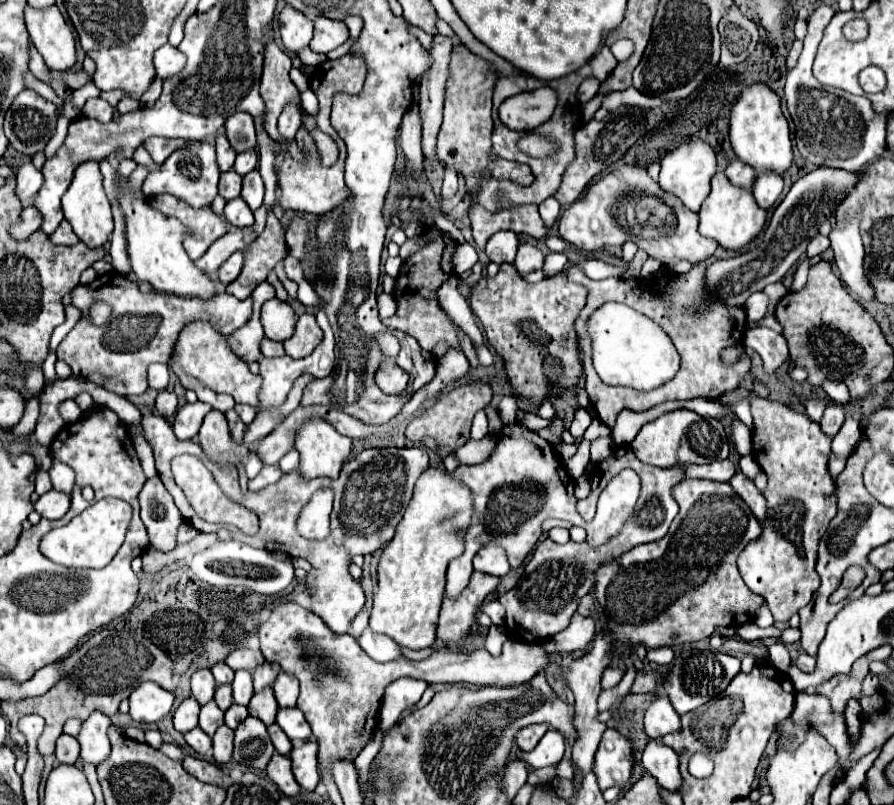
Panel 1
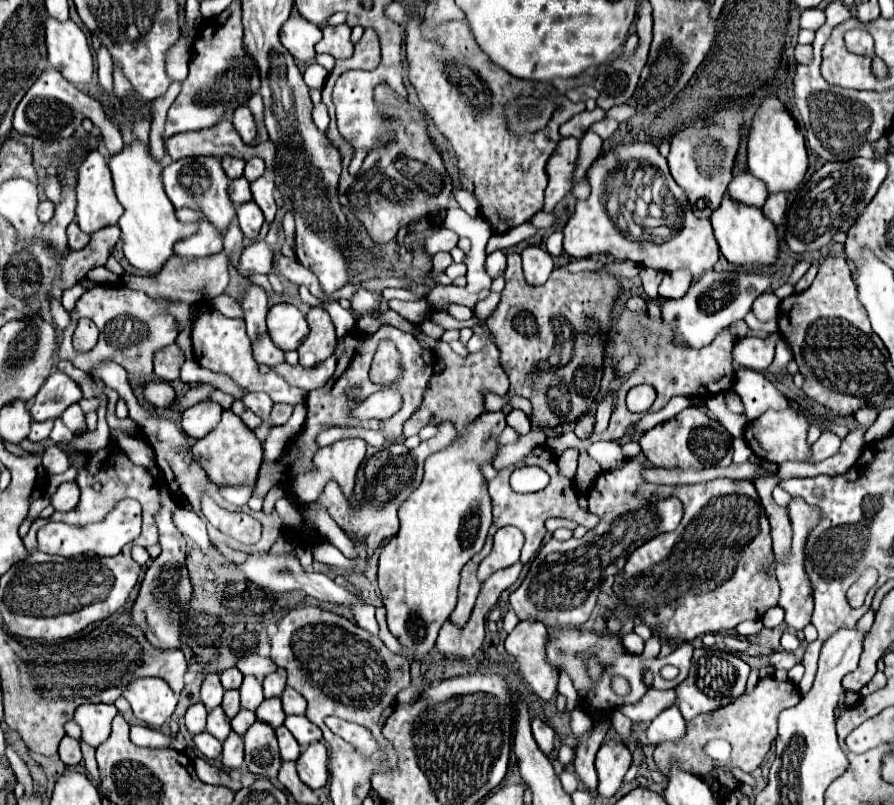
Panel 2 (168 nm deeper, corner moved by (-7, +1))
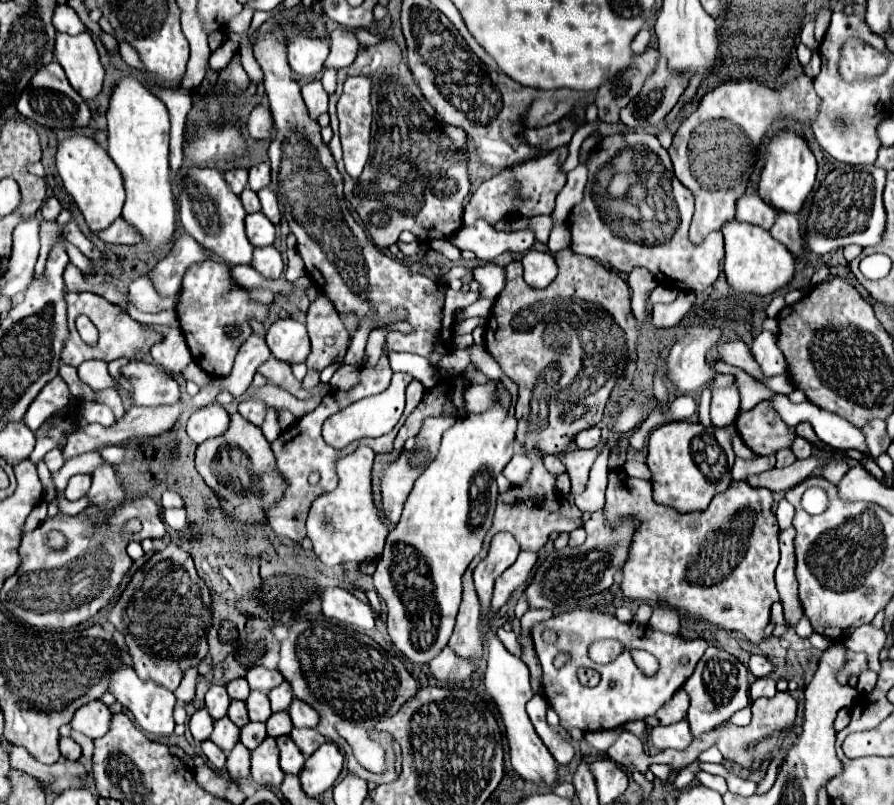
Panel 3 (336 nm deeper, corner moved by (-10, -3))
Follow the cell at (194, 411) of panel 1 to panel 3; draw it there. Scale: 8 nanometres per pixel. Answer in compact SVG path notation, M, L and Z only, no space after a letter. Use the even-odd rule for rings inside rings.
M210 403L194 411L188 419L186 431L194 443L204 443L206 439L222 435L230 425L230 415L220 403Z

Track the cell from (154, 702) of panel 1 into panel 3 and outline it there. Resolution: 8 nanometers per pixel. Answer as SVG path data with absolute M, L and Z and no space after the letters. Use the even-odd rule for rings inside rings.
M120 663L120 667L112 673L110 693L116 697L116 701L120 701L124 707L128 707L134 713L136 723L144 731L148 731L154 737L168 737L168 735L172 735L172 731L174 731L172 709L174 709L174 703L176 703L174 693L170 693L164 687L154 685L150 681L148 683L146 681L140 681L138 675L134 673L134 669L130 665L124 665L124 663Z

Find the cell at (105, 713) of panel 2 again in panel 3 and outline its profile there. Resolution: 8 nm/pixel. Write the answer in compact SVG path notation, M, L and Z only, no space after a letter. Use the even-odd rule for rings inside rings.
M92 701L92 703L82 705L76 711L70 725L72 725L72 729L88 735L90 739L98 739L108 731L110 717L112 717L112 713L102 701Z

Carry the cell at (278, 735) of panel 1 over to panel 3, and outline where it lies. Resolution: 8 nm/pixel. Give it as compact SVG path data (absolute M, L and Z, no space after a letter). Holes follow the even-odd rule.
M278 737L276 739L278 749L280 749L280 767L284 773L298 775L304 767L304 755L296 747L296 743L290 737Z

